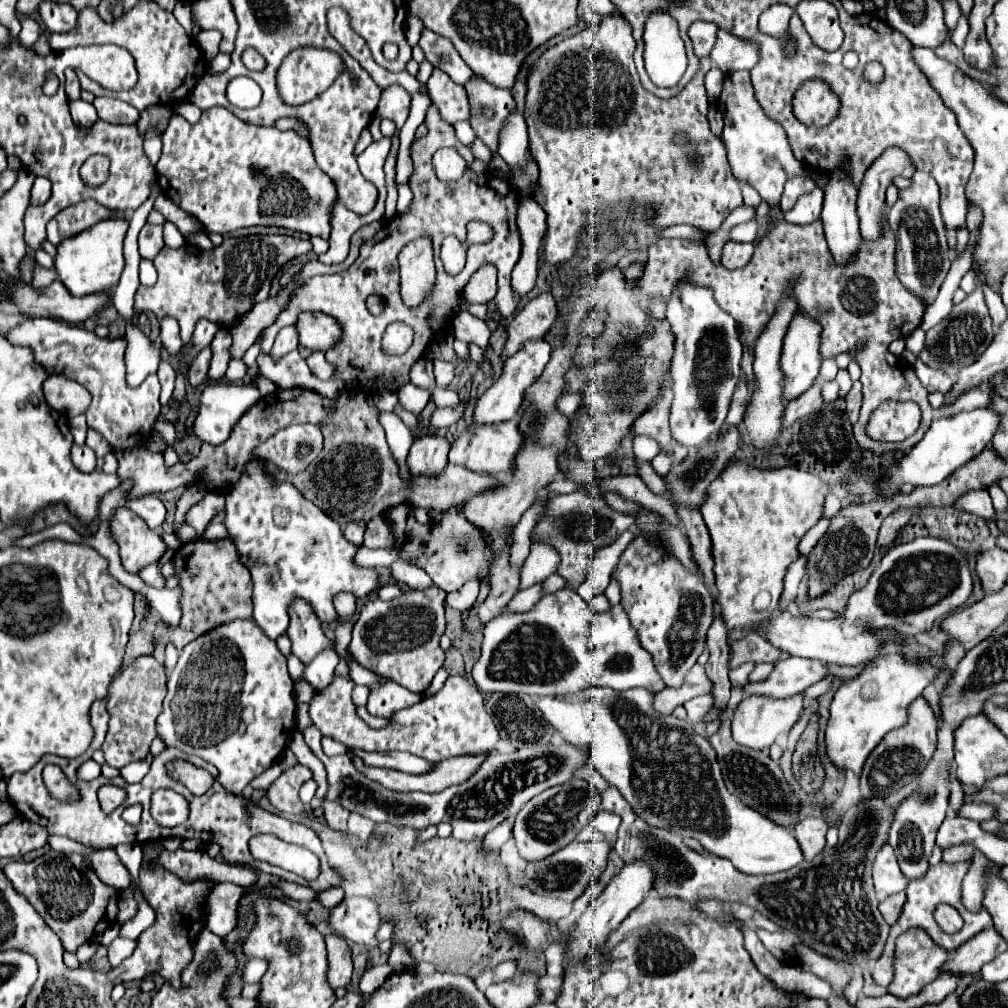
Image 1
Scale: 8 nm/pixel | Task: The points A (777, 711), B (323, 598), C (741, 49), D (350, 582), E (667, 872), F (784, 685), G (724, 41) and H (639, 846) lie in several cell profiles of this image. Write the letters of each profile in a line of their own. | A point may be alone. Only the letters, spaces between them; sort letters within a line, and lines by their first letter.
A
B D
C G
E H
F

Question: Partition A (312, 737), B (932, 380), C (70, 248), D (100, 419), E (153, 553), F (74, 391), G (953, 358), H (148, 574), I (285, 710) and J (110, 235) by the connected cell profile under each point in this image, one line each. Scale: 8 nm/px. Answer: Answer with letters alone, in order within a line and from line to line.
A
B
C J
D
E
F
G
H
I

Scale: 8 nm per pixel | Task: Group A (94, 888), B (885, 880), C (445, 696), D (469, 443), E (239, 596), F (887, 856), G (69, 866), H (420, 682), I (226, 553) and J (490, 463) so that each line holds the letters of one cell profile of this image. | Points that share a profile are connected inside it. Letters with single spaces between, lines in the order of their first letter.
A G
B F
C
D J
E I
H

